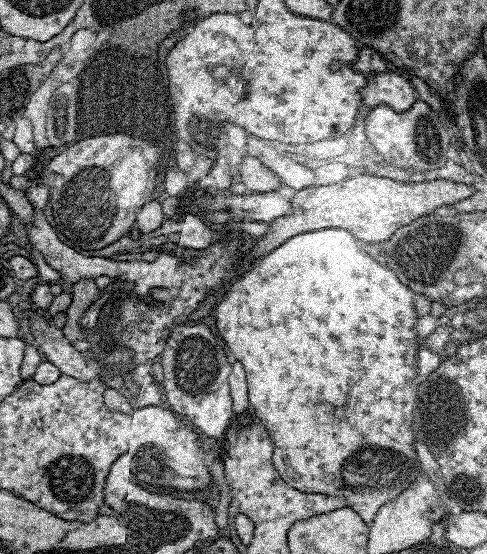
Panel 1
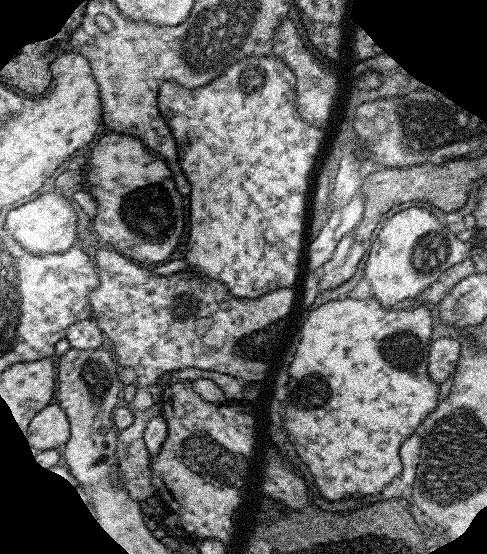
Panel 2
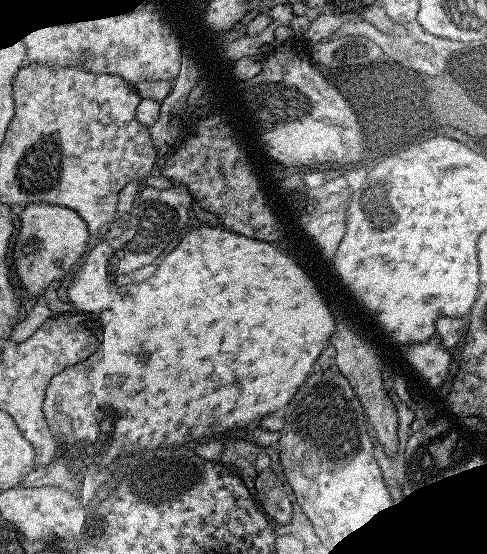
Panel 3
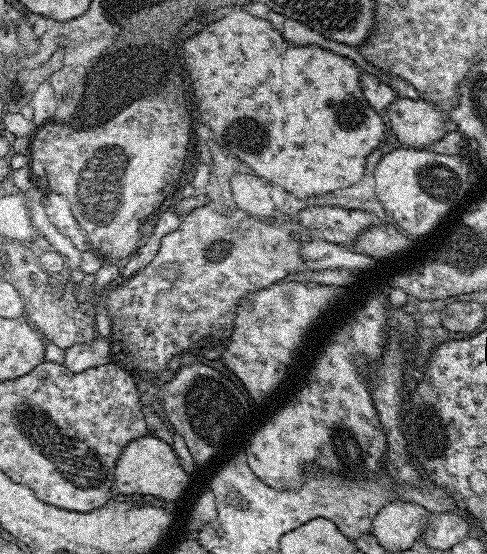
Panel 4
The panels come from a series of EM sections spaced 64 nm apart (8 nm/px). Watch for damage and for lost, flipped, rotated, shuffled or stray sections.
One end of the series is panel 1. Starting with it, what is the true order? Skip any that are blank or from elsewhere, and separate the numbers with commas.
1, 3, 4, 2

